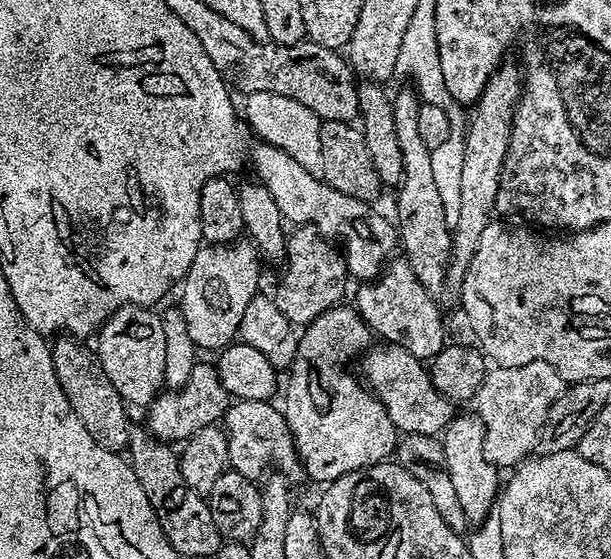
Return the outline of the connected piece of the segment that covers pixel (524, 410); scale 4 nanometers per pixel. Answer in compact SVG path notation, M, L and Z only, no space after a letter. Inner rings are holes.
M546 362L522 366L497 366L486 373L475 399L475 412L485 425L483 452L498 468L516 468L534 453L551 404L564 392L567 383Z

